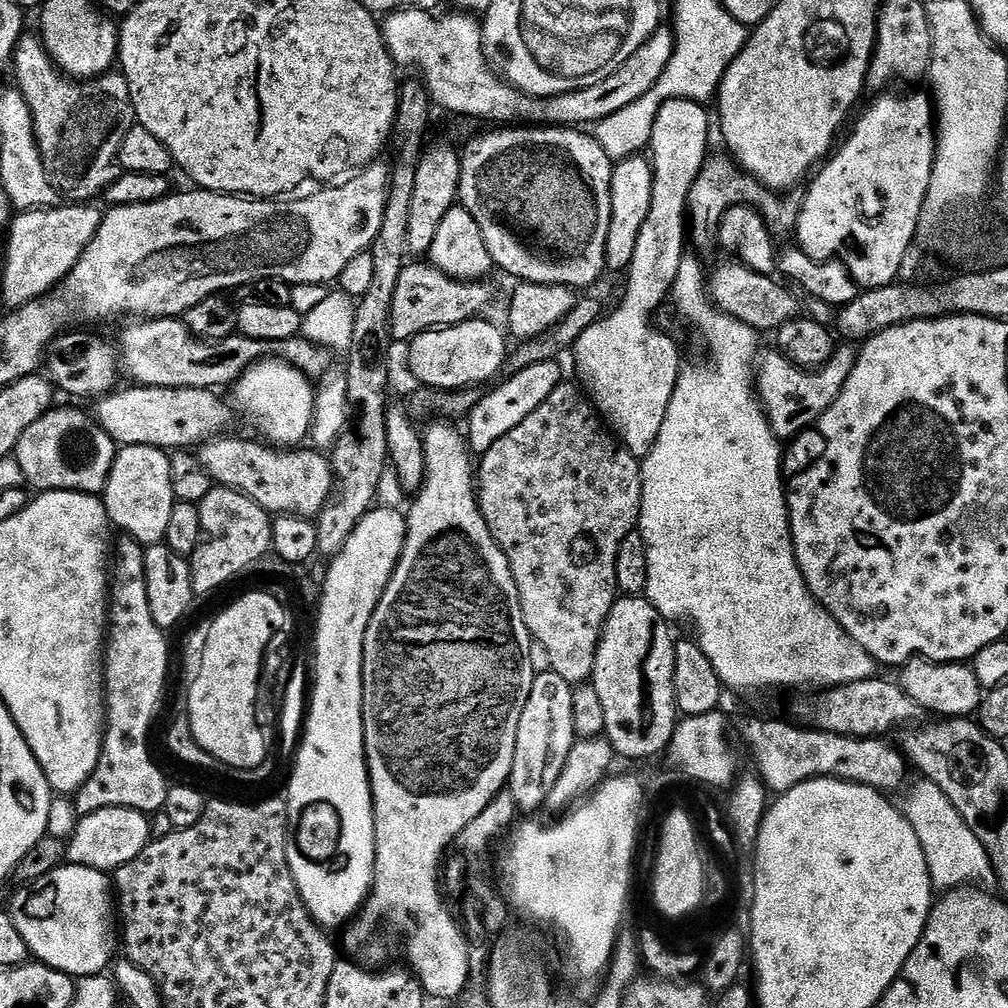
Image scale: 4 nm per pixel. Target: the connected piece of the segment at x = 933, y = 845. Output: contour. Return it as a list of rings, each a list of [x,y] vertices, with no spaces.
[[[923,778],[917,781],[905,794],[902,811],[910,826],[914,826],[918,842],[922,842],[922,854],[926,854],[926,866],[930,870],[933,889],[945,893],[965,886],[995,885],[996,875],[992,863],[982,842],[974,838],[974,830],[970,830],[970,826],[962,822],[962,814],[958,814],[958,810],[950,806],[950,798],[946,798],[946,794],[938,790],[938,786]]]

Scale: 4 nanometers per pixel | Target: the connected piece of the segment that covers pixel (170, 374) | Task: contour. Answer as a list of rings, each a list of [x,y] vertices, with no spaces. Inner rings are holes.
[[[180,318],[141,319],[129,324],[132,325],[121,334],[118,343],[118,368],[136,386],[227,389],[250,365],[265,358],[284,360],[309,378],[323,377],[330,368],[328,349],[312,344],[301,335],[291,336],[289,340],[255,340],[239,334],[225,340],[199,340]]]

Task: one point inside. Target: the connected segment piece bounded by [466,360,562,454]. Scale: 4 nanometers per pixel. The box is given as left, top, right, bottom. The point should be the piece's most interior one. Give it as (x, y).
(497, 412)

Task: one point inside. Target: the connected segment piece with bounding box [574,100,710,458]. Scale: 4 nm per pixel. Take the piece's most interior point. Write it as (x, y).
(629, 369)

